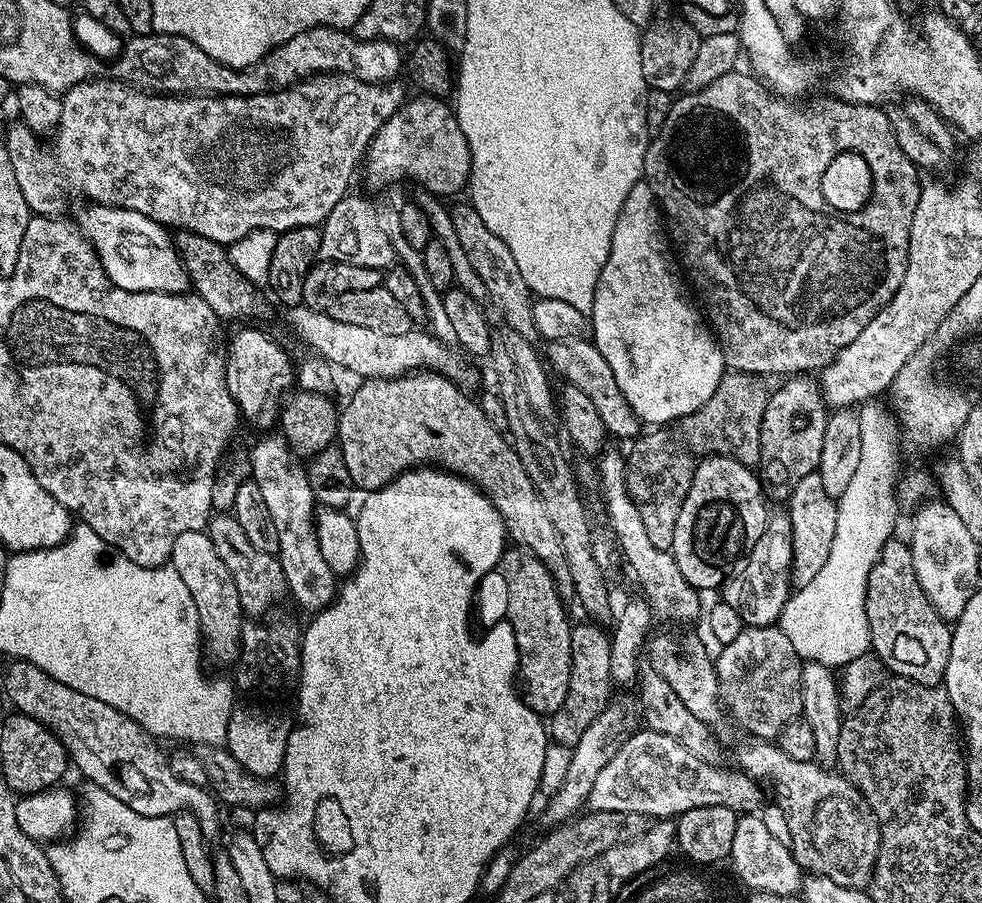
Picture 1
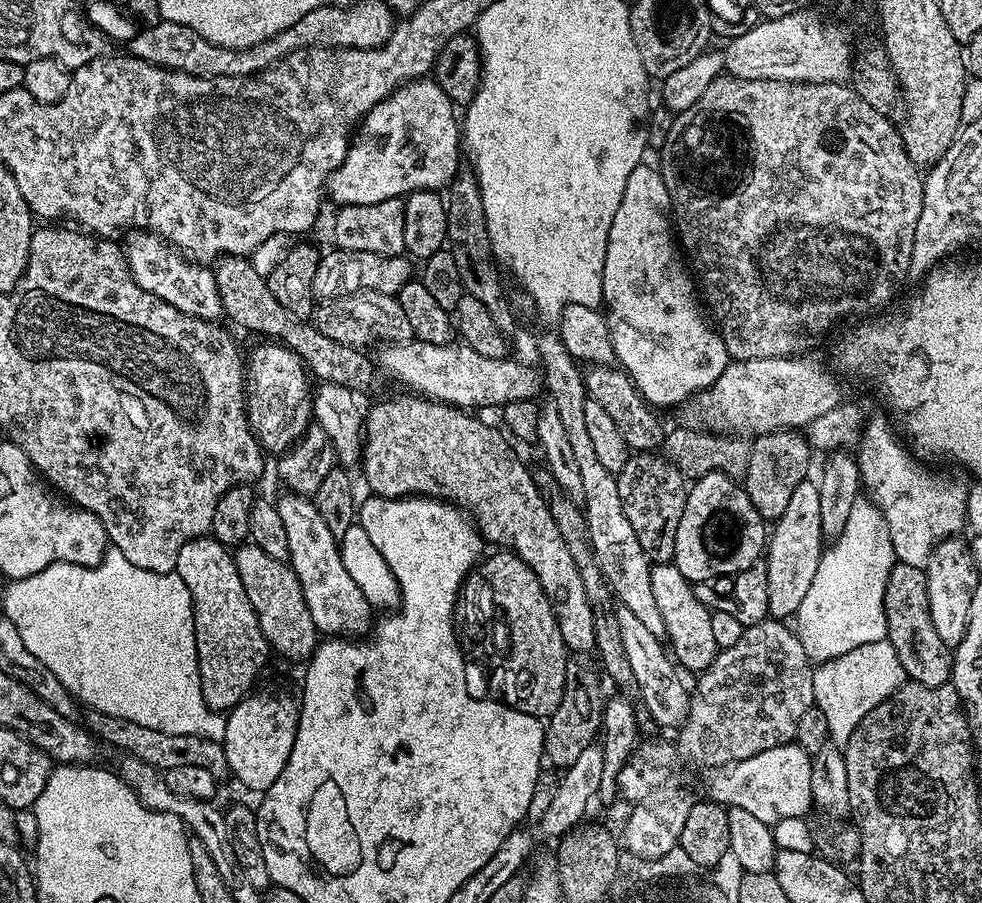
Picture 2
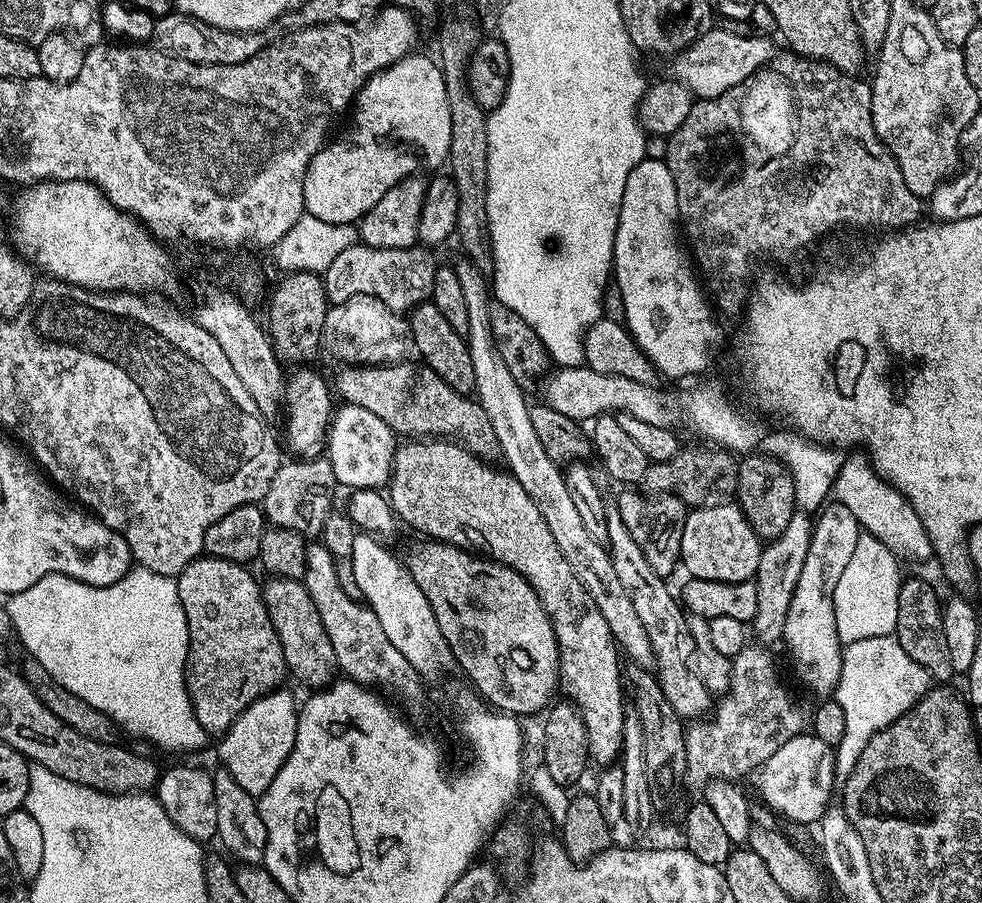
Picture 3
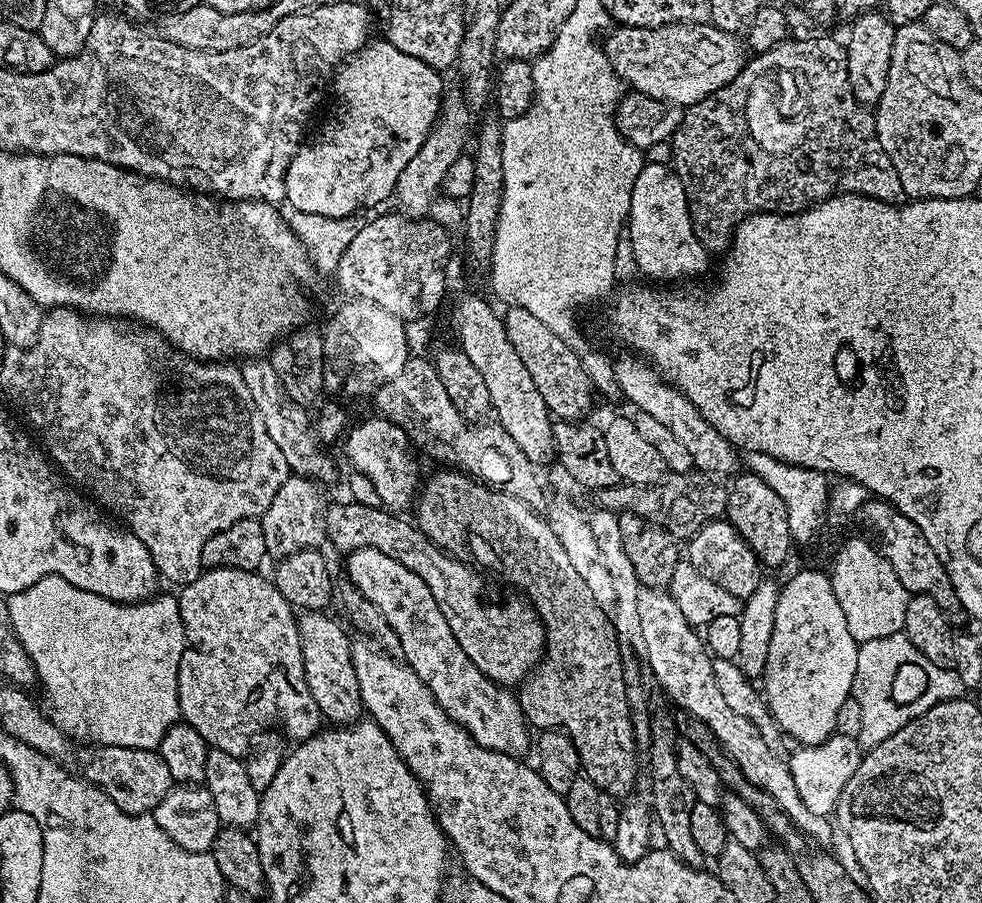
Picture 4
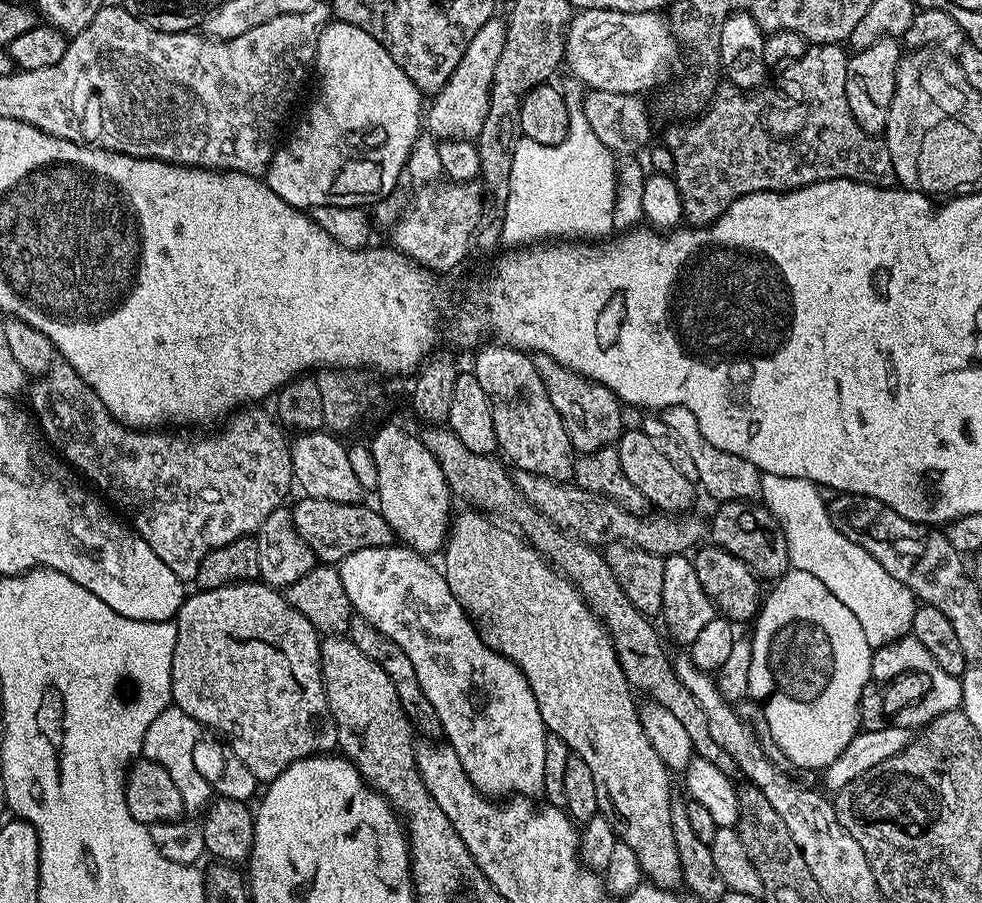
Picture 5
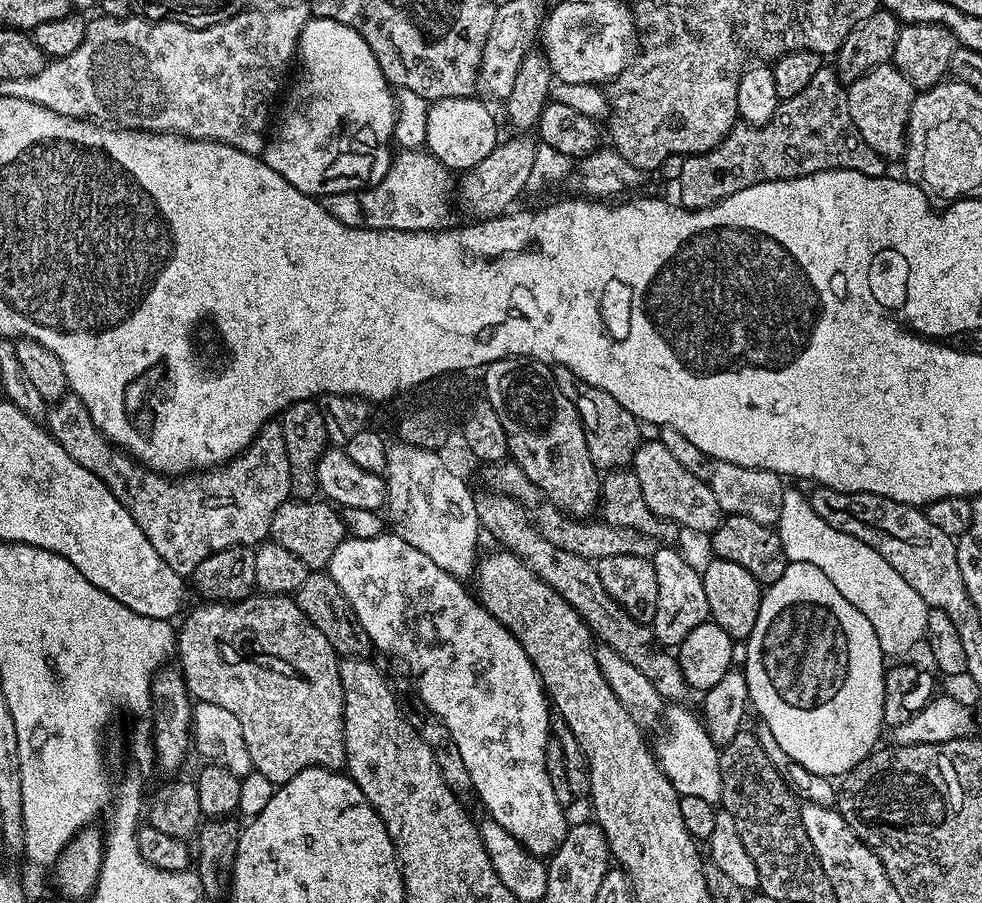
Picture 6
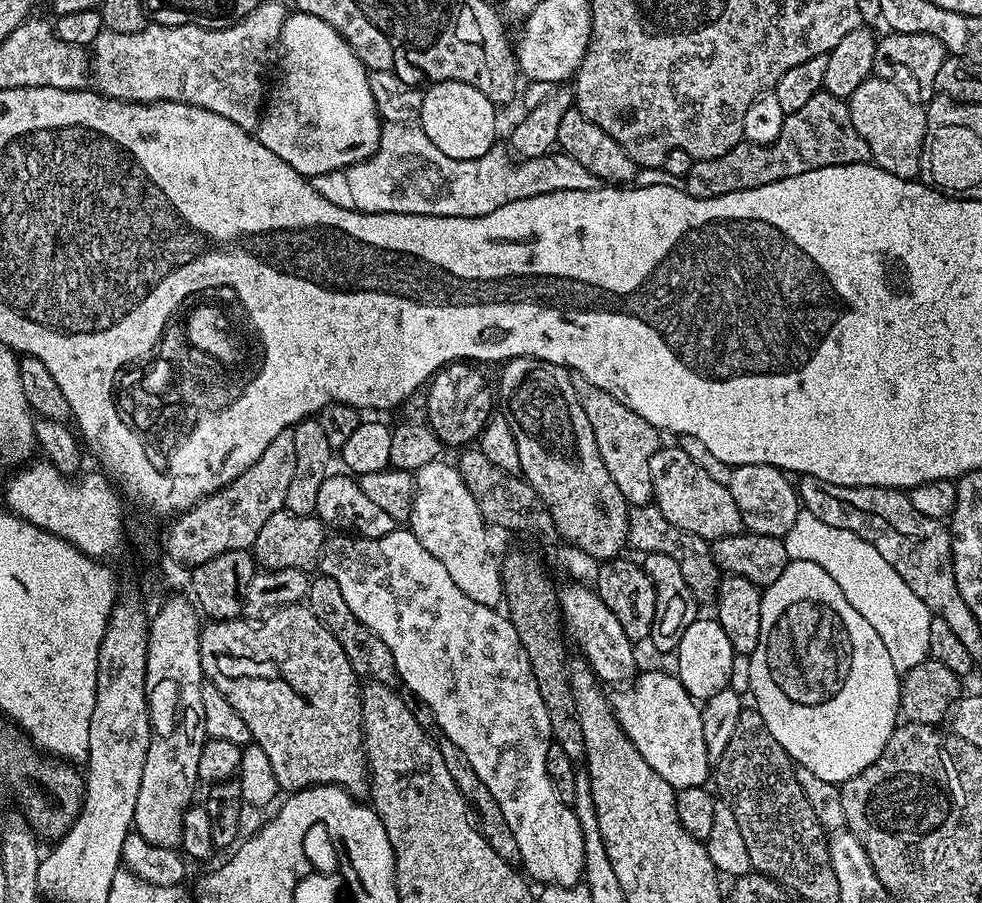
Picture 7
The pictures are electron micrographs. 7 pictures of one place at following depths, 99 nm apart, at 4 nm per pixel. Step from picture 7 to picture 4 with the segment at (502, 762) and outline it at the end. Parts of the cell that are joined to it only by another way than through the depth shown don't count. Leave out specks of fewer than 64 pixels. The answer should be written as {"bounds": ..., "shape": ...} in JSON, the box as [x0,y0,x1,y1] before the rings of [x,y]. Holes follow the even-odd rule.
{"bounds":[346,548,529,757],"shape":[[[363,548],[347,557],[346,574],[386,614],[386,622],[394,626],[394,634],[400,639],[400,650],[403,659],[422,678],[424,685],[434,694],[438,706],[446,710],[446,714],[454,722],[458,722],[484,748],[495,752],[505,752],[507,756],[519,757],[520,752],[529,751],[529,725],[524,719],[524,711],[520,709],[519,699],[512,696],[507,687],[486,678],[462,654],[462,646],[454,638],[450,626],[446,626],[446,618],[442,618],[442,610],[438,610],[438,602],[434,602],[434,594],[414,574],[414,570],[406,570],[402,562],[394,558],[386,558],[382,550]]]}

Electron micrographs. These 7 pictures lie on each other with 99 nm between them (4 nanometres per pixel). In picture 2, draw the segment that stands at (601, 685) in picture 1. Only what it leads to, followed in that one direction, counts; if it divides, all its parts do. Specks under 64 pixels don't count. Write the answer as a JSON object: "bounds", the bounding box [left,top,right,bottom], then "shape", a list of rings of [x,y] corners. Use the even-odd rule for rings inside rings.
{"bounds":[544,658,606,770],"shape":[[[588,658],[569,659],[566,666],[566,686],[558,710],[547,717],[544,724],[544,754],[553,769],[563,770],[574,766],[582,750],[593,747],[601,735],[606,693],[600,689],[601,673]],[[596,667],[596,668],[595,668]],[[597,672],[597,673],[596,673]]]}

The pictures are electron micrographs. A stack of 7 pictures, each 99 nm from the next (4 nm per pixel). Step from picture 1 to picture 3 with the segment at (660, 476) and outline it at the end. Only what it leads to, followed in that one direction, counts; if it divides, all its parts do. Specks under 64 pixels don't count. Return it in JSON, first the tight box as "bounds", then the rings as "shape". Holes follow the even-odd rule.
{"bounds":[615,490,689,578],"shape":[[[624,490],[617,500],[615,507],[620,509],[622,522],[626,522],[626,530],[630,530],[630,538],[638,542],[638,550],[646,554],[646,562],[650,562],[650,570],[654,574],[668,578],[681,563],[682,526],[689,514],[689,509],[671,492],[649,494],[644,490]],[[640,491],[640,492],[636,492]],[[668,512],[672,512],[672,524],[667,520]]]}

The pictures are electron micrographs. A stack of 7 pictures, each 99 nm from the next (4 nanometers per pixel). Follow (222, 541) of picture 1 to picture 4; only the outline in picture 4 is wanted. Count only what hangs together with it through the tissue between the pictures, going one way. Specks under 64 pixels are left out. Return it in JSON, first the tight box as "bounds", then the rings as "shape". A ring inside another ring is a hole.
{"bounds":[296,610,362,726],"shape":[[[304,610],[296,621],[304,655],[306,686],[310,686],[310,694],[314,694],[314,702],[318,702],[318,710],[325,721],[336,726],[347,726],[362,712],[358,678],[352,665],[352,640],[344,633],[345,625],[339,619],[331,620],[328,614],[324,610]]]}

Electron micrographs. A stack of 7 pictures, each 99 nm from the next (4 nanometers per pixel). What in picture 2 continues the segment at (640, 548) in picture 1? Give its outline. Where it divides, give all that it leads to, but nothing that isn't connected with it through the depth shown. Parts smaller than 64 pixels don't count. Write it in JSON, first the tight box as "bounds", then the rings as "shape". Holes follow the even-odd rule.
{"bounds":[650,563,720,674],"shape":[[[675,563],[653,565],[650,586],[653,587],[653,597],[661,611],[667,641],[670,640],[672,644],[675,661],[681,669],[686,668],[693,674],[703,673],[720,651],[711,630],[713,611],[696,598],[693,583],[685,578]]]}

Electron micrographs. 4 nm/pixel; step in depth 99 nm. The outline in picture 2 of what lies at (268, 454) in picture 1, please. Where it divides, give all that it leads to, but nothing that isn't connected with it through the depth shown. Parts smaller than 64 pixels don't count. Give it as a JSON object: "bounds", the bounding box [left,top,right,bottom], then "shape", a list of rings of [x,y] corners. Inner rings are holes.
{"bounds":[275,494,374,638],"shape":[[[284,494],[281,500],[275,501],[275,506],[286,525],[286,538],[290,542],[287,563],[298,578],[298,586],[302,586],[316,631],[328,638],[356,638],[361,635],[359,632],[367,633],[374,624],[374,609],[366,594],[358,590],[358,582],[350,578],[350,570],[346,570],[340,557],[338,538],[330,534],[315,503],[307,496]]]}

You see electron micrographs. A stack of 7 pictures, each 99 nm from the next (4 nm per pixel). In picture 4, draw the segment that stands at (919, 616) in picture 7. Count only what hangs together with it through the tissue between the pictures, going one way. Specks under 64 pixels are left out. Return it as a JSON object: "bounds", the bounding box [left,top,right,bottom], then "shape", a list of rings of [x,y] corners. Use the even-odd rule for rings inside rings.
{"bounds":[742,452,910,645],"shape":[[[744,452],[742,464],[747,471],[762,478],[762,482],[766,482],[766,486],[770,486],[770,490],[774,490],[778,498],[782,498],[782,502],[786,502],[786,518],[790,518],[793,541],[797,545],[810,543],[824,524],[824,508],[826,512],[826,505],[830,500],[829,477],[823,472],[799,468],[761,452]],[[859,539],[848,540],[841,546],[836,561],[830,567],[830,575],[838,606],[842,606],[842,614],[846,614],[846,626],[850,626],[850,634],[854,634],[856,643],[862,645],[903,632],[910,594],[902,582],[898,582],[898,574],[894,574],[886,558],[867,539]]]}

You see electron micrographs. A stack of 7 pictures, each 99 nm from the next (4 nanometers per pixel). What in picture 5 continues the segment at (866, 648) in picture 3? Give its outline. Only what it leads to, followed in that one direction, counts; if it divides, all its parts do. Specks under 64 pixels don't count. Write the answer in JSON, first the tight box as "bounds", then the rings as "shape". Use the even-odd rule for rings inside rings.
{"bounds":[873,634,962,728],"shape":[[[909,634],[900,640],[896,640],[893,644],[887,644],[873,651],[873,681],[878,682],[878,680],[881,680],[881,682],[887,682],[905,674],[920,674],[916,672],[925,672],[928,675],[928,684],[926,680],[926,687],[919,698],[905,704],[899,712],[895,713],[895,723],[902,728],[929,724],[930,721],[942,714],[957,711],[962,702],[960,677],[954,674],[946,674],[946,670],[942,670],[942,666],[938,666],[938,662],[934,662],[934,658],[930,658],[926,646],[922,646],[922,642],[918,642],[915,636]]]}

